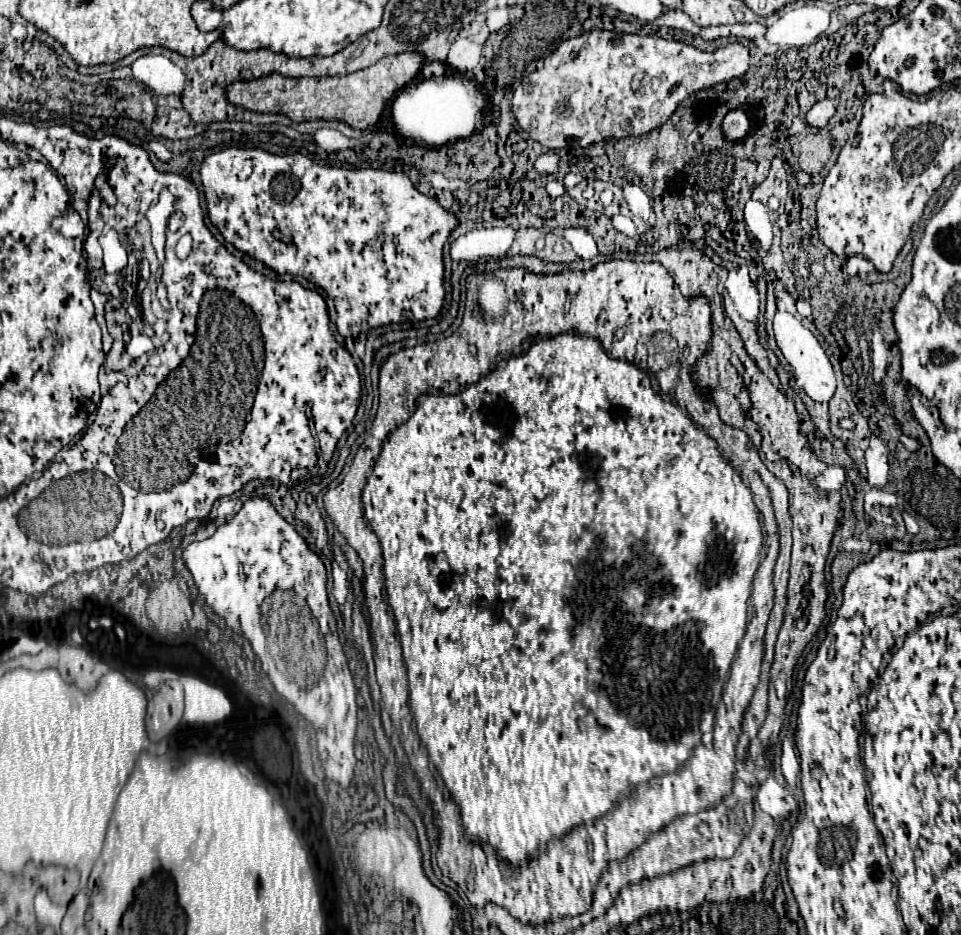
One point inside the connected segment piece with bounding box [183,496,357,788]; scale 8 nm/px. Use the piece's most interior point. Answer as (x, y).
(257, 551)

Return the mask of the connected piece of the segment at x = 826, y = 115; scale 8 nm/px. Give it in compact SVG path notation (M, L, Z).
M821 100L807 112L807 124L813 128L825 128L833 114L835 114L835 102L833 100Z

